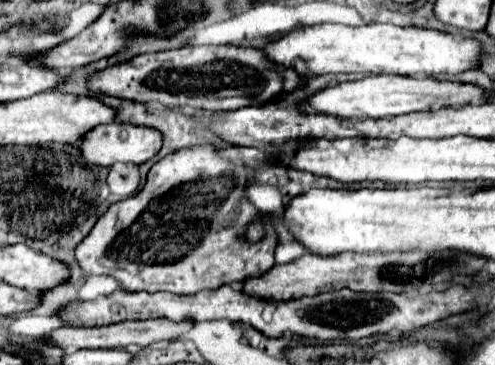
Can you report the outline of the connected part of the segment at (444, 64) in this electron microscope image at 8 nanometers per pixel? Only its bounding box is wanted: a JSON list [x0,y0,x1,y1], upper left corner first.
[263,23,479,77]

